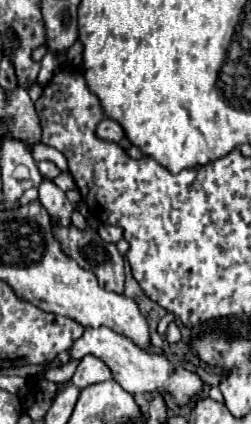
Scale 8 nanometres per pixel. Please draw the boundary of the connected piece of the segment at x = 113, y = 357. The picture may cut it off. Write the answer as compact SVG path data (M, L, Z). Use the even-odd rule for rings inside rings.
M88 327L84 331L84 335L72 345L70 355L72 355L72 359L80 359L84 355L96 355L98 359L102 359L110 367L112 377L130 395L160 393L160 395L168 395L174 405L182 407L182 405L190 405L192 399L200 397L202 389L204 389L204 379L200 375L196 375L194 371L172 365L166 355L154 353L150 349L142 349L132 339L112 331L108 327L98 327L98 329Z

